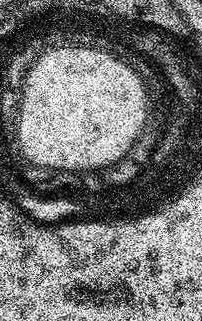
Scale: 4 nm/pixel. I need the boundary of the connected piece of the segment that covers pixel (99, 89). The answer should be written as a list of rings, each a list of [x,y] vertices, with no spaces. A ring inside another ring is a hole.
[[[61,45],[53,46],[49,50],[45,50],[42,55],[32,64],[22,82],[27,89],[24,92],[24,100],[22,102],[23,110],[22,124],[19,127],[19,144],[18,148],[25,155],[30,154],[28,161],[36,160],[38,162],[46,162],[49,164],[50,171],[57,170],[78,170],[77,172],[85,172],[90,170],[102,171],[113,167],[113,162],[118,162],[122,157],[126,158],[131,153],[135,140],[140,136],[144,124],[147,120],[148,100],[146,104],[146,95],[148,89],[145,82],[142,81],[140,75],[132,70],[125,57],[117,58],[114,54],[109,54],[109,49],[103,48],[101,45],[94,46],[73,46]]]

